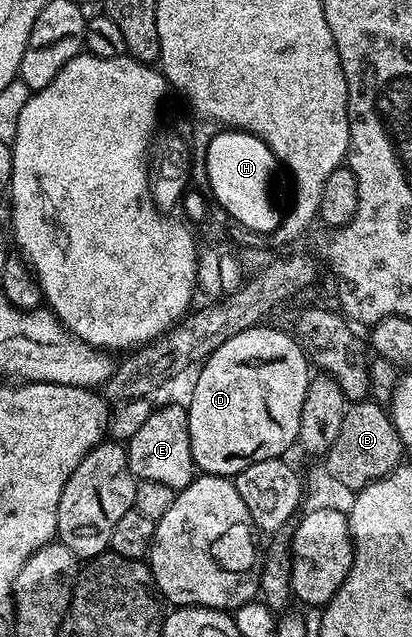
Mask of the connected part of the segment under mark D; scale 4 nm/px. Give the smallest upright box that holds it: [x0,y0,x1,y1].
[186,326,312,478]

